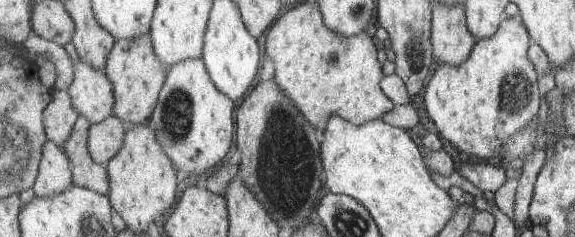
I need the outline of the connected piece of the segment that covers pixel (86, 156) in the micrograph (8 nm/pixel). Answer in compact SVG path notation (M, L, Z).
M81 115L74 126L73 135L64 145L64 150L69 155L73 168L73 184L108 195L111 190L109 170L98 163L89 150L91 124L86 116Z

